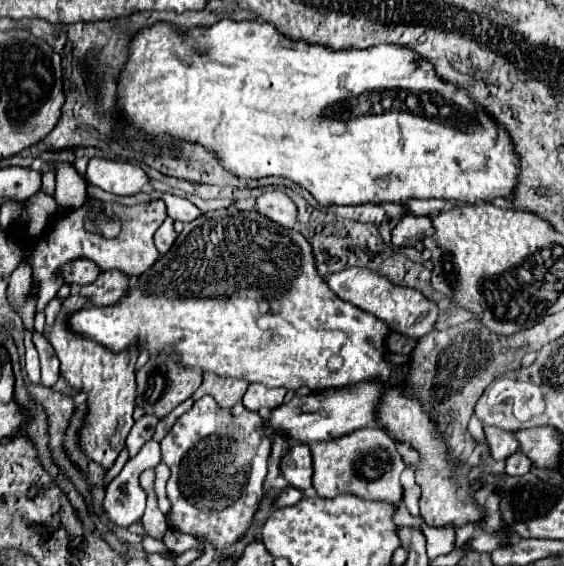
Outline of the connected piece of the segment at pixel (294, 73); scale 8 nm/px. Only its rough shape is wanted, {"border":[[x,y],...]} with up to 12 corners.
{"border":[[128,43],[116,105],[324,205],[510,199],[508,133],[400,45]]}

